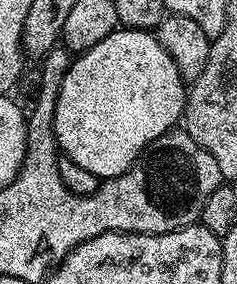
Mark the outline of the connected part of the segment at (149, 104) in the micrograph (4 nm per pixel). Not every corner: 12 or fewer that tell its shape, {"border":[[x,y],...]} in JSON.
{"border":[[155,32],[79,54],[54,107],[59,152],[125,173],[177,128],[186,82]]}

